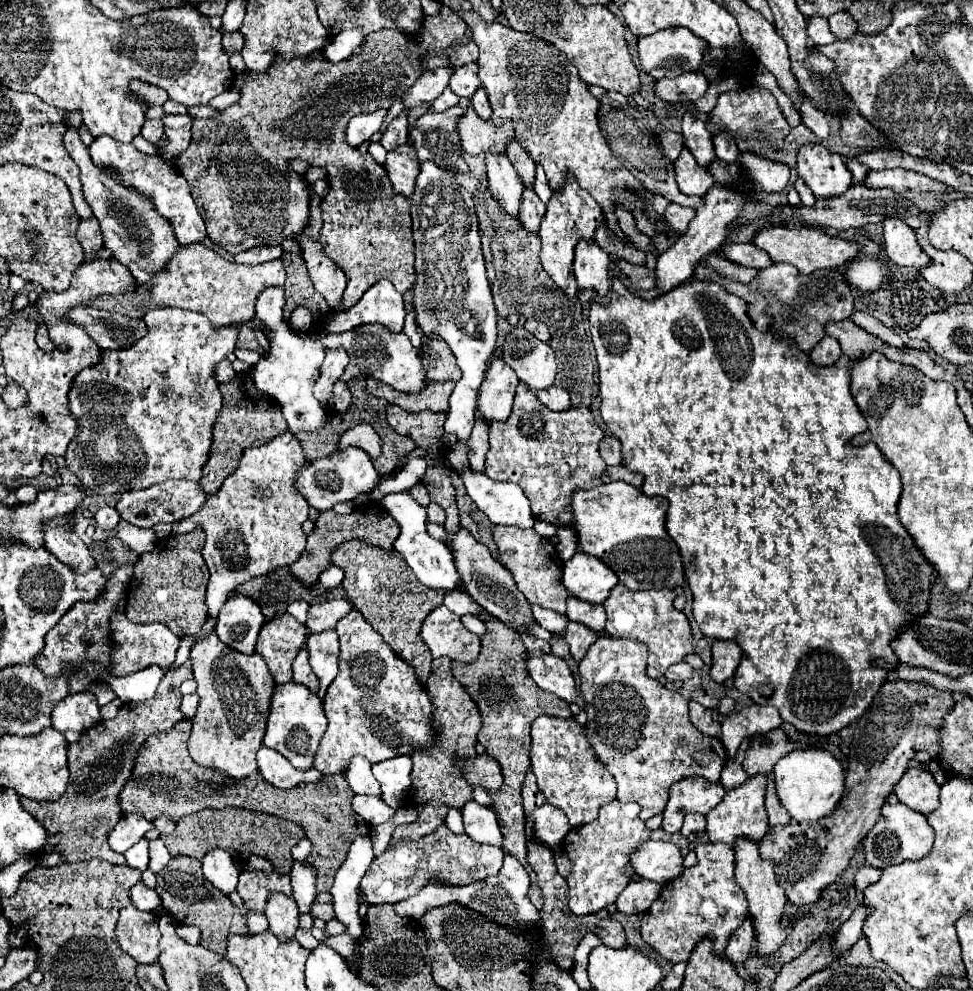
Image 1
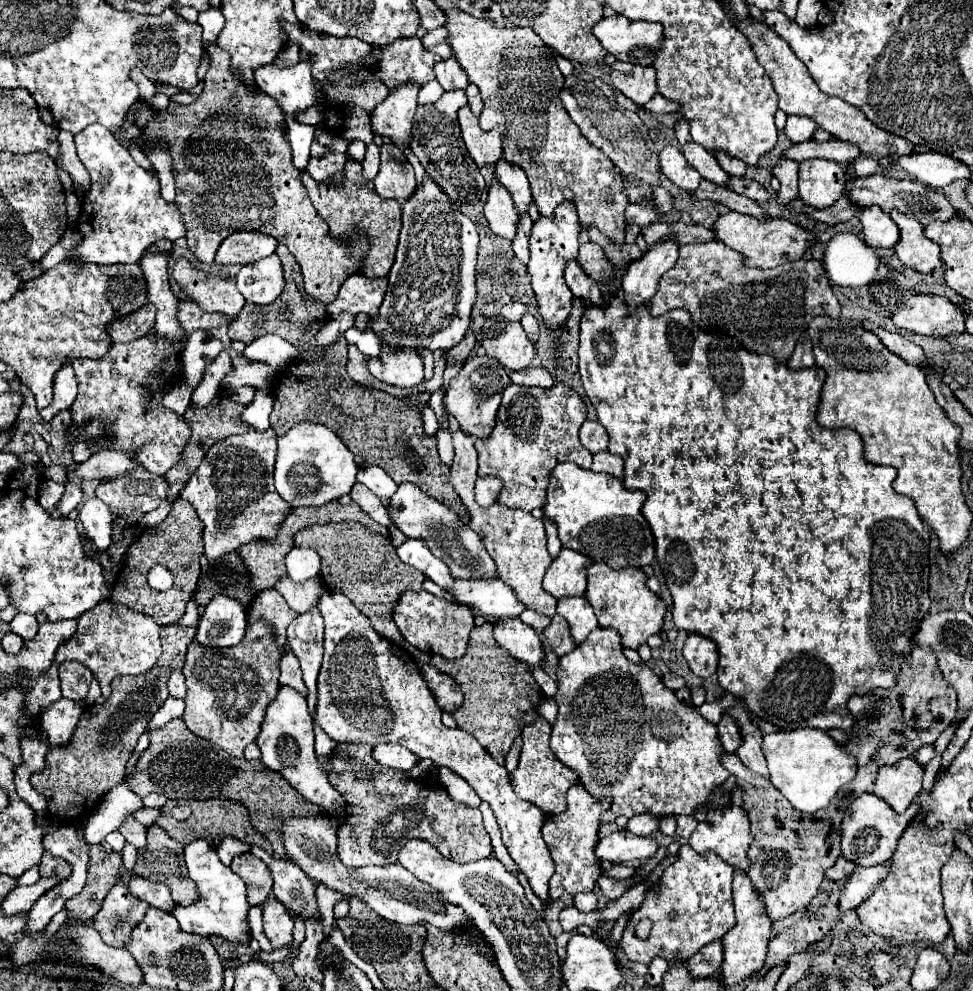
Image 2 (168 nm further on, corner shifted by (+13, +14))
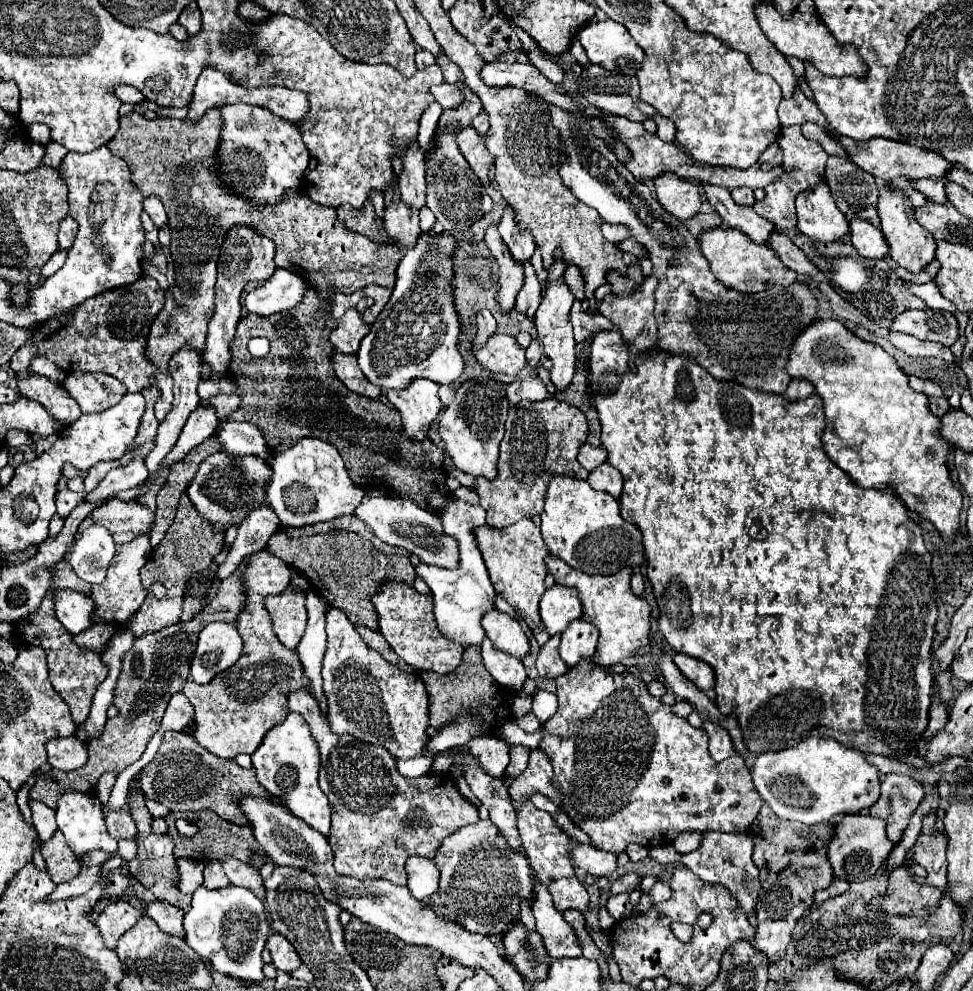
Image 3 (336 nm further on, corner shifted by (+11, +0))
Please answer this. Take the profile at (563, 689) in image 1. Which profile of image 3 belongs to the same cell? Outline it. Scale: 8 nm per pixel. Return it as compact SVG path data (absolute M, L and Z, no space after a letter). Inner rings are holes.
M492 610L482 620L482 626L496 650L506 652L518 660L524 660L524 656L530 654L530 642L526 638L526 634L522 632L516 618L510 618L510 616L502 614L500 610Z

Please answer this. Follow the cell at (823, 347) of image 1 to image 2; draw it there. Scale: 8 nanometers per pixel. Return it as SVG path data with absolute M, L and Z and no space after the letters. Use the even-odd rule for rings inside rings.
M800 340L794 348L794 354L792 358L788 360L788 366L790 368L796 368L796 370L802 370L802 368L812 368L814 366L814 354L812 354L812 346L808 340Z

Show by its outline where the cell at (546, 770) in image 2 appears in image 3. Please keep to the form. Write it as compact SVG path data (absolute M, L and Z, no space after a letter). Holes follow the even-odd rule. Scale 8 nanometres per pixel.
M534 748L530 752L528 768L512 780L508 792L520 804L528 802L534 792L540 792L550 798L558 808L562 808L562 794L552 784L552 762L540 748Z

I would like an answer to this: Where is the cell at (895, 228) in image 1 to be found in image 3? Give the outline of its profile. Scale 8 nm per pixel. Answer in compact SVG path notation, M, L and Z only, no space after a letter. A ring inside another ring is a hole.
M852 218L850 228L852 228L852 244L860 256L880 258L880 260L888 256L890 246L878 226L860 218Z

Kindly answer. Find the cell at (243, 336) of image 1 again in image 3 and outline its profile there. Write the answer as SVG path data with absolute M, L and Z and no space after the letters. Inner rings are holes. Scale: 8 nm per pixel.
M306 288L302 302L294 306L284 320L256 320L256 314L240 320L230 346L230 376L238 382L242 404L228 420L246 420L256 424L266 434L266 442L272 452L282 452L304 436L322 438L340 452L350 478L358 486L392 490L418 502L418 506L440 514L452 500L452 492L446 486L446 472L440 468L430 468L426 472L422 470L422 464L442 462L444 450L440 450L430 438L422 442L408 438L398 410L382 404L380 400L354 394L338 382L332 362L332 354L336 354L336 350L328 338L336 320L330 316L314 320L318 306L324 308L316 290ZM254 336L266 336L270 340L268 356L254 358L246 352L248 340Z

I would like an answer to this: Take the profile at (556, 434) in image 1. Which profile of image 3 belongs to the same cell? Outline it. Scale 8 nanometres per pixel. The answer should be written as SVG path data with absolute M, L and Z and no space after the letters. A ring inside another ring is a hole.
M548 398L542 402L522 400L514 404L506 418L506 432L500 444L498 476L488 480L480 476L476 480L480 506L488 512L486 524L494 528L506 528L522 518L532 518L542 514L546 488L550 480L558 474L588 478L588 470L578 464L578 450L586 442L588 420L576 406Z

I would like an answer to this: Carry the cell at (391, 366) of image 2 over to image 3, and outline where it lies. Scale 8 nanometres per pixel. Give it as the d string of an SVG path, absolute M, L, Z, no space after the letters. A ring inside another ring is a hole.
M418 378L412 380L402 390L388 390L386 398L400 412L408 436L416 440L424 440L430 422L440 412L438 384Z

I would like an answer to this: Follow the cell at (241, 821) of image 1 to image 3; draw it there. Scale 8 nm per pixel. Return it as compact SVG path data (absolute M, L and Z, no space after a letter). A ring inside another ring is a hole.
M204 810L204 812L186 812L184 820L188 820L188 822L192 822L192 824L198 826L198 832L194 836L190 836L190 838L178 834L178 830L174 826L174 820L176 820L176 816L172 816L172 814L166 816L166 822L170 826L168 828L168 836L176 844L174 846L176 858L196 858L198 862L208 862L208 860L220 860L226 854L232 856L232 858L236 858L234 852L238 852L238 858L244 860L246 864L250 864L252 858L254 858L254 854L256 856L264 856L264 850L256 848L256 838L252 836L252 830L248 826L238 826L238 824L226 822L216 812L210 812L210 810ZM240 852L242 852L242 856L240 856Z

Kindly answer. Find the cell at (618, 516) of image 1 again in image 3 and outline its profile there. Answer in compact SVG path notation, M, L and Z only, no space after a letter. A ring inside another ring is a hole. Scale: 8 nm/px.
M556 476L550 480L542 518L542 538L550 554L586 574L616 574L624 566L640 568L644 562L642 532L620 516L618 500L602 490L590 488L586 480Z

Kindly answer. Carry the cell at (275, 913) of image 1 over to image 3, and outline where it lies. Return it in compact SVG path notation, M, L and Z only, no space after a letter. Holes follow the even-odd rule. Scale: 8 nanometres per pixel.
M278 932L270 934L268 936L268 942L266 942L270 954L272 954L272 964L278 968L278 970L284 970L284 972L292 972L300 966L300 956L296 954L294 946Z

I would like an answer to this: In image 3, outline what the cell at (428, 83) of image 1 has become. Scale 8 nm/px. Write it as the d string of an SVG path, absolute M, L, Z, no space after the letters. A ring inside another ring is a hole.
M410 142L404 154L400 154L404 170L398 176L398 190L408 206L422 208L426 204L426 180L424 180L424 154L418 142Z

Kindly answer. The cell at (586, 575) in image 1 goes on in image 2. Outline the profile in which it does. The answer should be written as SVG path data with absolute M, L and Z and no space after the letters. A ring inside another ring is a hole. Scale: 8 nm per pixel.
M562 548L558 558L544 574L542 588L556 600L566 596L582 596L586 592L586 568L592 560L580 552Z

